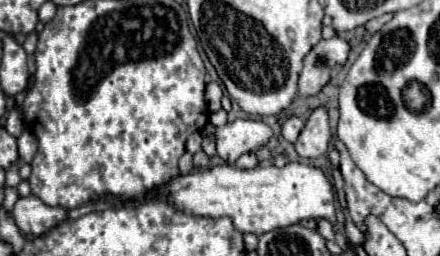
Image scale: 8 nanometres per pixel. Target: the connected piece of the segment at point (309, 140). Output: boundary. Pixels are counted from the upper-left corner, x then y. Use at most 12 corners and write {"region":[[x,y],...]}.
{"region":[[324,105],[312,111],[296,141],[306,159],[328,151],[330,123]]}

